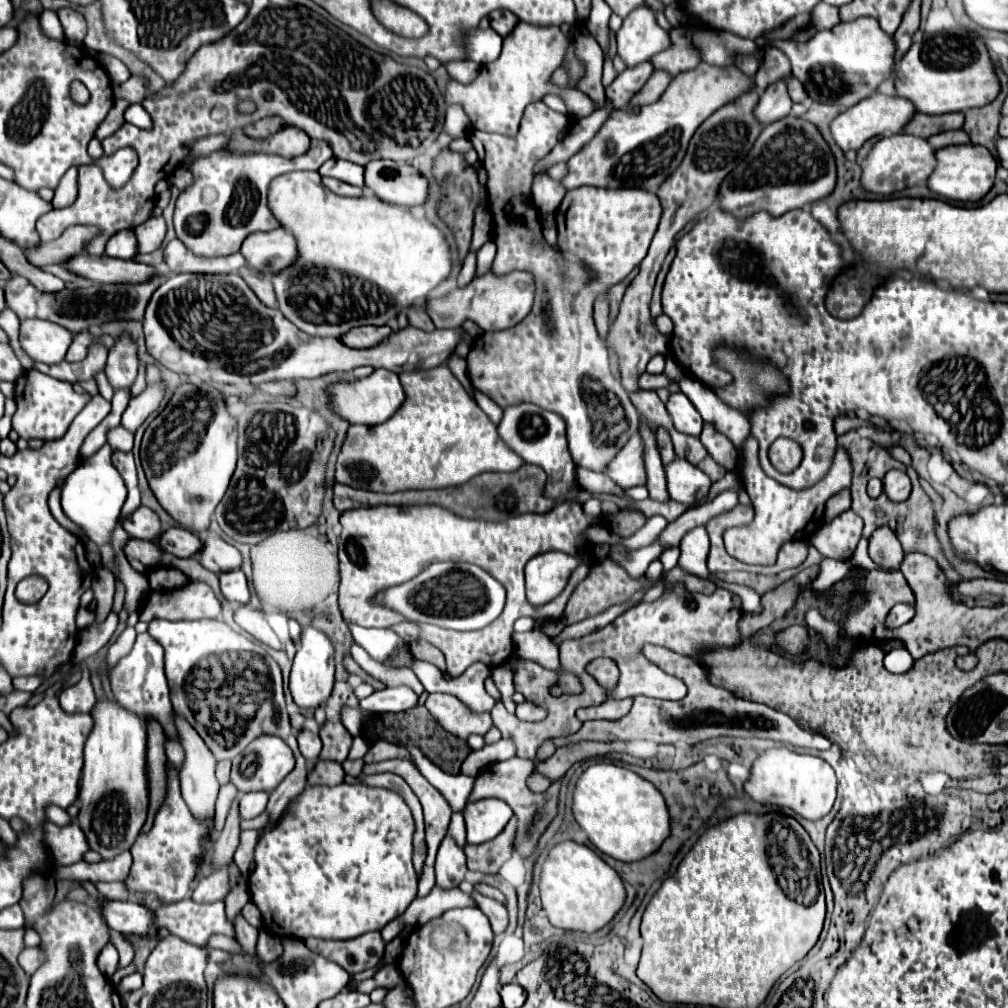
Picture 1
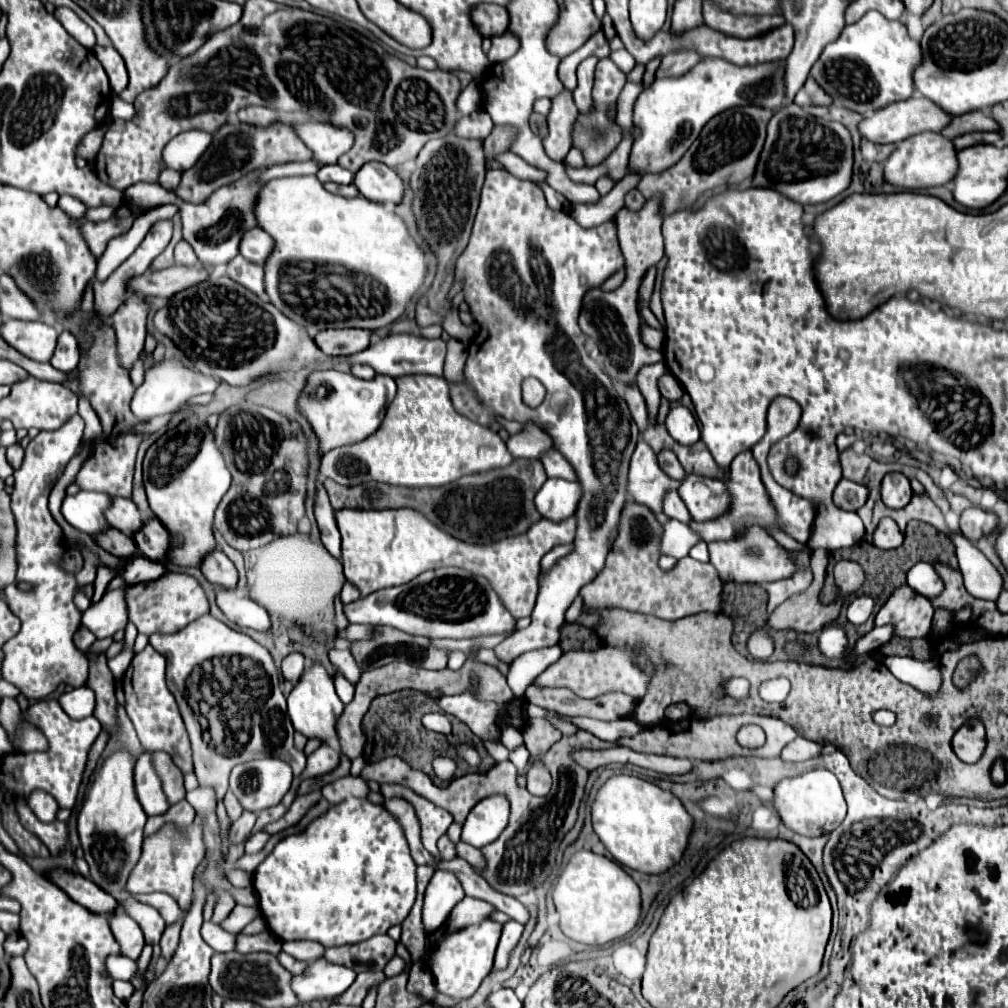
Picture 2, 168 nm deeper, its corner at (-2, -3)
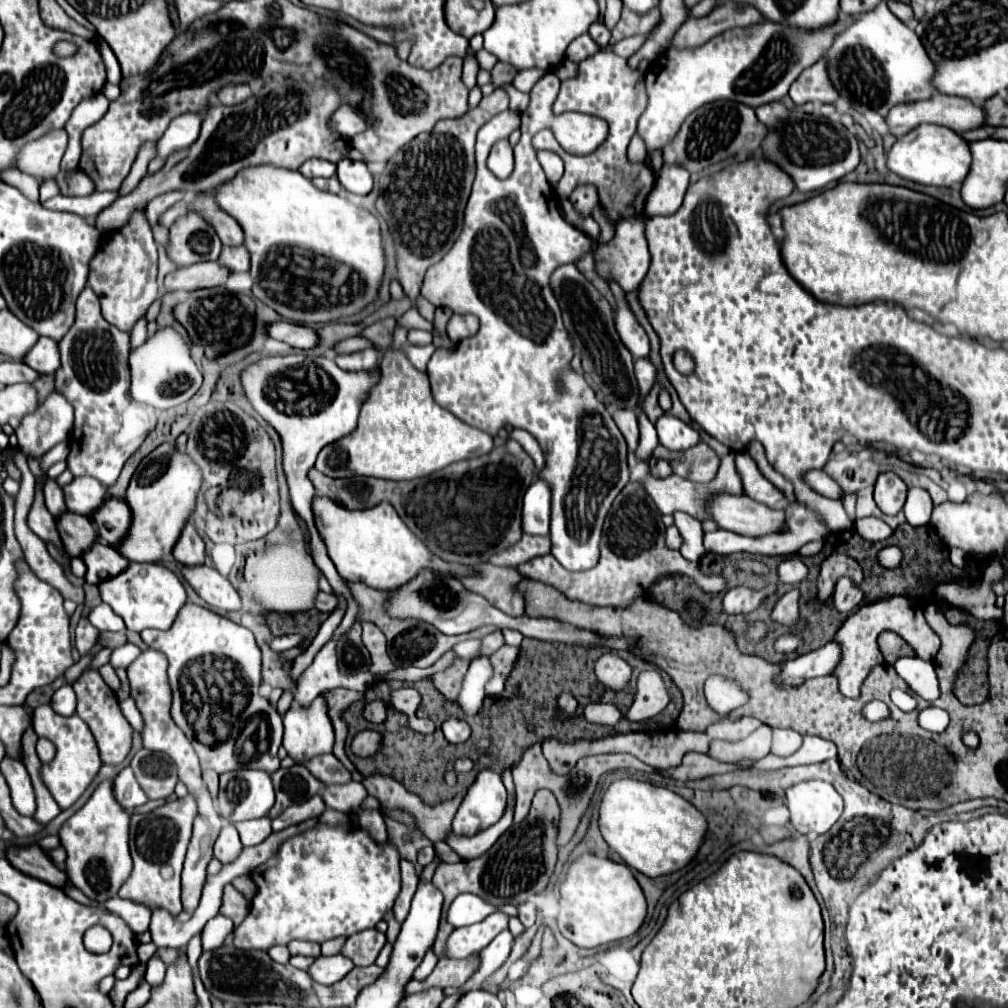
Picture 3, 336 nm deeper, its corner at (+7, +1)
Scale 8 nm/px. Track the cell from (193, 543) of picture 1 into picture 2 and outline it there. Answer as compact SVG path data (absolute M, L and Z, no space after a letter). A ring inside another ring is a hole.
M158 518L146 520L146 524L142 524L142 532L134 532L132 540L138 544L138 552L142 556L156 562L162 562L170 548L170 534Z

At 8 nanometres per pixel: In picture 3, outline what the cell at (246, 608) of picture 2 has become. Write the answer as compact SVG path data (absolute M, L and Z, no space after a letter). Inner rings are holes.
M209 564L193 566L193 568L183 566L183 576L209 606L221 608L225 612L241 610L239 592L231 586L231 582L227 578L223 578Z

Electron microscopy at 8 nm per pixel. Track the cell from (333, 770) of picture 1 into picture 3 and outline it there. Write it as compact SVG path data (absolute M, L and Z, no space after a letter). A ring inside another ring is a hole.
M345 782L345 784L329 784L323 788L321 798L327 808L333 808L337 812L353 812L357 806L361 806L363 798L367 796L367 790L361 782Z

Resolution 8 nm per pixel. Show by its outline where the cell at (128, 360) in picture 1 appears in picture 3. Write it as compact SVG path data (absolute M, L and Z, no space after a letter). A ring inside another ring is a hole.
M141 212L141 216L133 216L133 224L125 224L125 228L119 228L117 232L105 234L111 236L107 238L107 242L101 244L99 254L91 260L91 272L89 272L89 280L87 284L97 292L99 300L101 300L101 312L103 318L113 324L115 328L123 330L123 332L131 332L135 322L147 312L147 308L159 298L159 286L157 286L157 244L153 240L153 232L145 220L145 214Z

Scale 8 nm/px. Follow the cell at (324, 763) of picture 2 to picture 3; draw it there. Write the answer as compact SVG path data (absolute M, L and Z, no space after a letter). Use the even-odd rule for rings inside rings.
M321 754L313 756L311 760L305 760L303 764L313 776L321 778L323 784L343 784L345 780L351 780L349 770L343 768L343 764L333 754Z

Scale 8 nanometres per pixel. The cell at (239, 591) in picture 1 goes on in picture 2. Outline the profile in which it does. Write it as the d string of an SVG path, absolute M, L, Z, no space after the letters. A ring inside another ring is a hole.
M214 550L208 552L200 564L202 574L206 576L208 582L218 584L222 588L236 588L238 582L238 572L234 568L234 564L228 560L228 556L222 550Z

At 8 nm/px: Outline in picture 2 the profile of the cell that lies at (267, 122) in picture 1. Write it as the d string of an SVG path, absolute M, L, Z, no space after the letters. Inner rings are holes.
M258 106L238 110L238 118L246 124L256 124L256 126L268 126L268 124L280 120L278 112L274 112L272 108L258 108Z

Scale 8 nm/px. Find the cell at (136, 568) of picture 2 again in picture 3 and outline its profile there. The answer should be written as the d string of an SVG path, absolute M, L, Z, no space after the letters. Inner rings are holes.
M99 542L83 554L83 560L87 564L85 580L89 584L101 584L103 580L119 576L129 568L129 560L117 548L109 548Z

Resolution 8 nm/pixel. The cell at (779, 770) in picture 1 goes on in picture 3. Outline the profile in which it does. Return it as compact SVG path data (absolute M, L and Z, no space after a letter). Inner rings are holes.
M825 780L797 782L785 790L791 824L801 834L825 834L839 820L843 800Z

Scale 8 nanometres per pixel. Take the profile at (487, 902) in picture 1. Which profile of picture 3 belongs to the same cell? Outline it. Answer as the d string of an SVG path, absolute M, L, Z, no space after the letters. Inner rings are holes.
M505 928L501 934L497 934L493 938L493 942L487 948L481 950L481 964L479 964L477 972L459 988L457 996L463 996L469 990L481 988L483 980L487 976L491 976L499 966L505 964L505 960L509 958L509 952L511 952L511 944L513 944L513 934L509 932L509 928Z

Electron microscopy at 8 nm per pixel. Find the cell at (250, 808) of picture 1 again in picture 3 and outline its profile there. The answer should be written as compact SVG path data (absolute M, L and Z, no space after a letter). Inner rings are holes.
M225 824L215 842L215 858L219 858L221 864L233 862L239 856L241 848L243 848L243 844L239 840L239 832L235 830L233 824Z

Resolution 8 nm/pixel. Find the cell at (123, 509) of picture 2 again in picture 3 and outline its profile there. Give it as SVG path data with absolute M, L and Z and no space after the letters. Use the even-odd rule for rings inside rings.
M89 476L75 478L71 484L63 488L63 492L65 492L65 502L69 504L69 510L83 516L91 516L109 498L107 488L99 480Z

